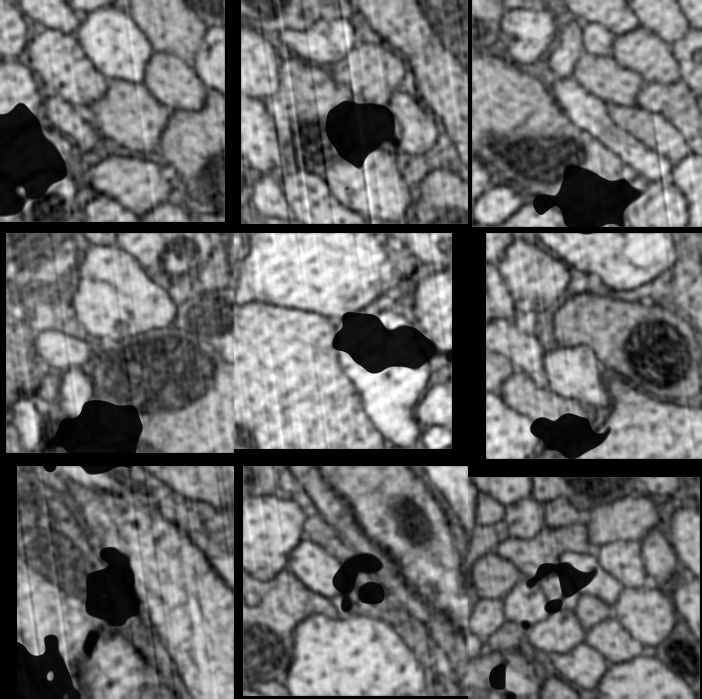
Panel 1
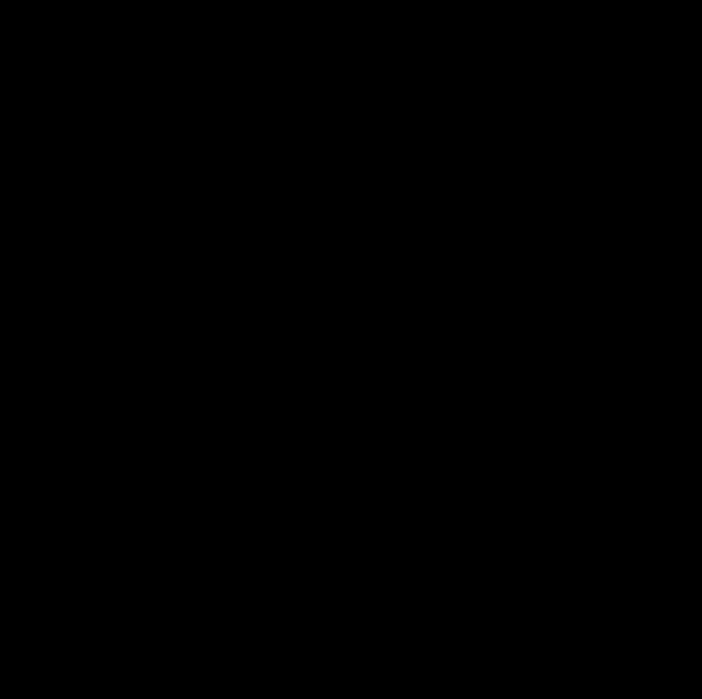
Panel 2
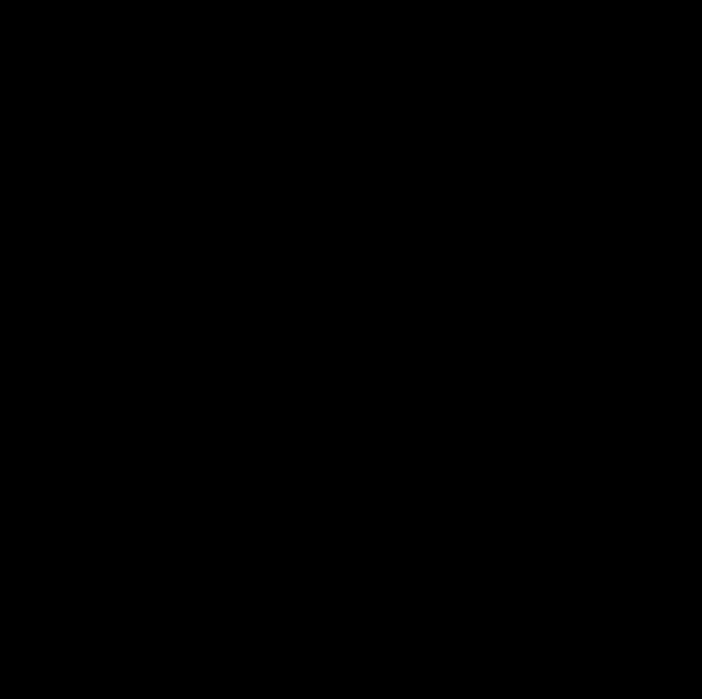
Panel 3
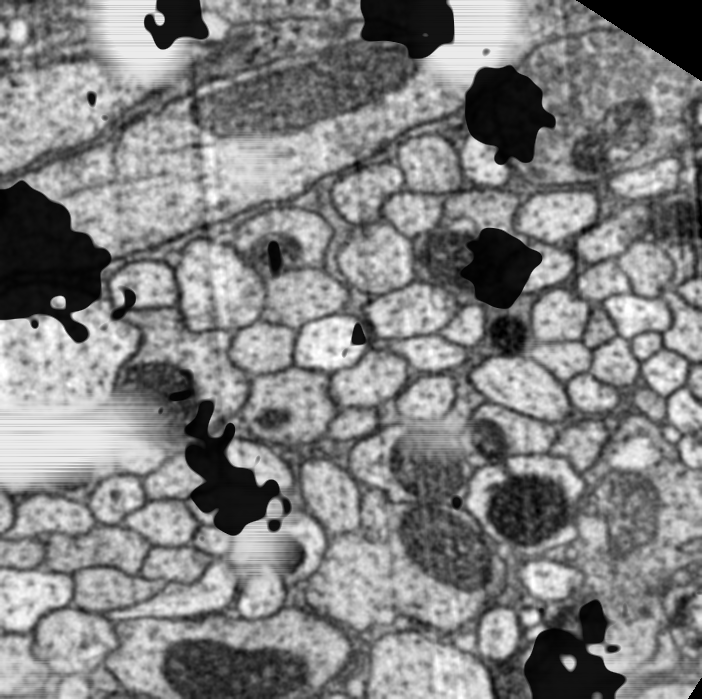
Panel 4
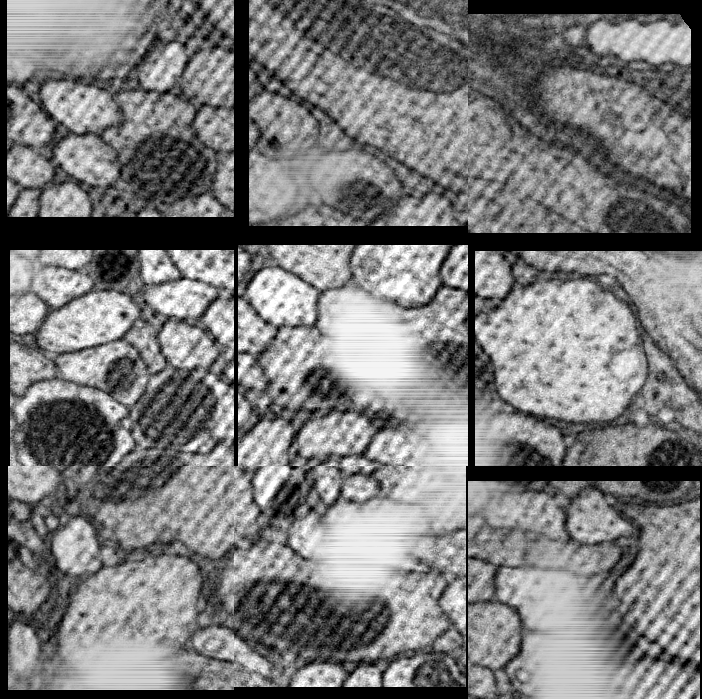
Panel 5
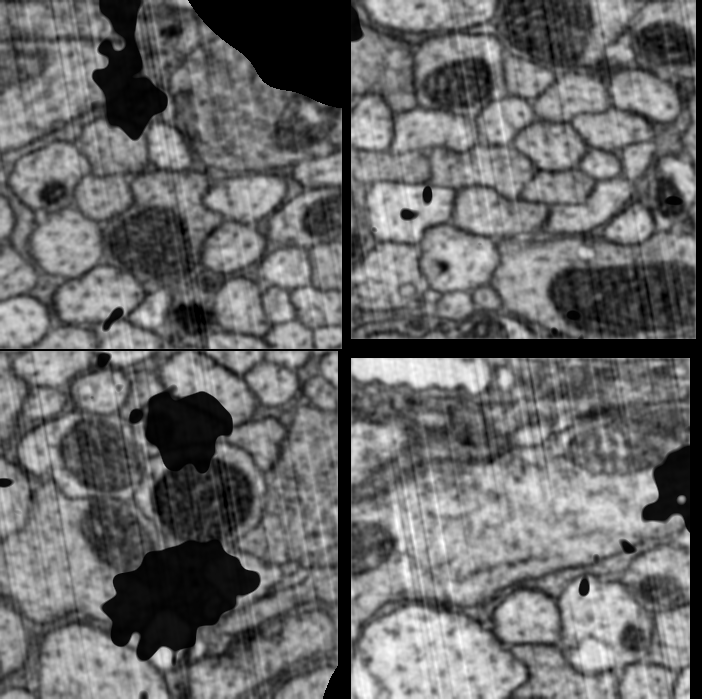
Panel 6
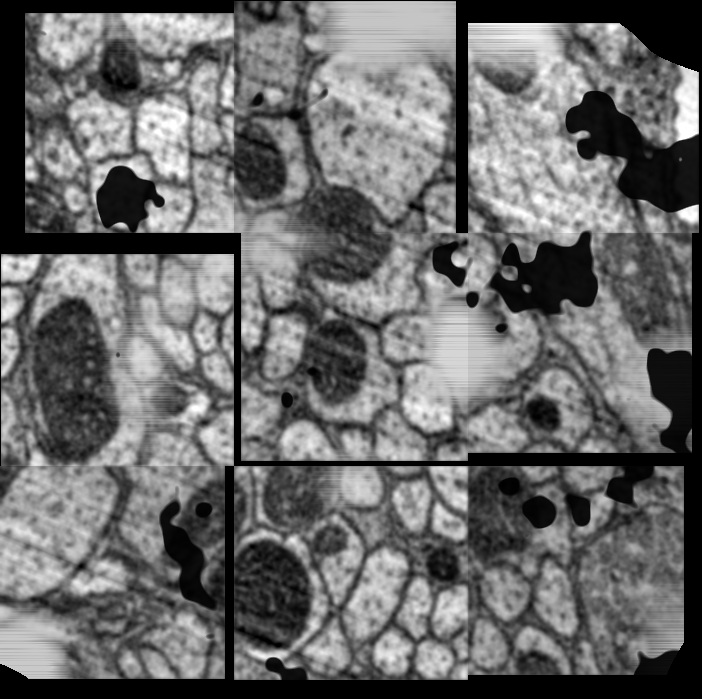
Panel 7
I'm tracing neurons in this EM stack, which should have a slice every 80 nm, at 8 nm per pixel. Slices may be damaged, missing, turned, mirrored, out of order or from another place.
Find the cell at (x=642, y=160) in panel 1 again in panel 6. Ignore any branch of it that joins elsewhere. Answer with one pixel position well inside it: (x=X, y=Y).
(x=608, y=198)

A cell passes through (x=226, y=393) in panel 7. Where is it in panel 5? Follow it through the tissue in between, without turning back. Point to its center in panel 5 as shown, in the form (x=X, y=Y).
(x=326, y=479)

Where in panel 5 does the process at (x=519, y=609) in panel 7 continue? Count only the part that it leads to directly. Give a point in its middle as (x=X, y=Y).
(x=88, y=159)

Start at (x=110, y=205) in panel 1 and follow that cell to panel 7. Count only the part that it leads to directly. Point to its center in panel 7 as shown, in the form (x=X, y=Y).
(x=246, y=315)

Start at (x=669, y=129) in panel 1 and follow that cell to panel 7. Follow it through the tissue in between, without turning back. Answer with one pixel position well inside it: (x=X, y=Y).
(x=169, y=208)

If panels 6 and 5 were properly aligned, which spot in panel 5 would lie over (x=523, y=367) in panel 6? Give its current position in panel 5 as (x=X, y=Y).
(x=503, y=20)

